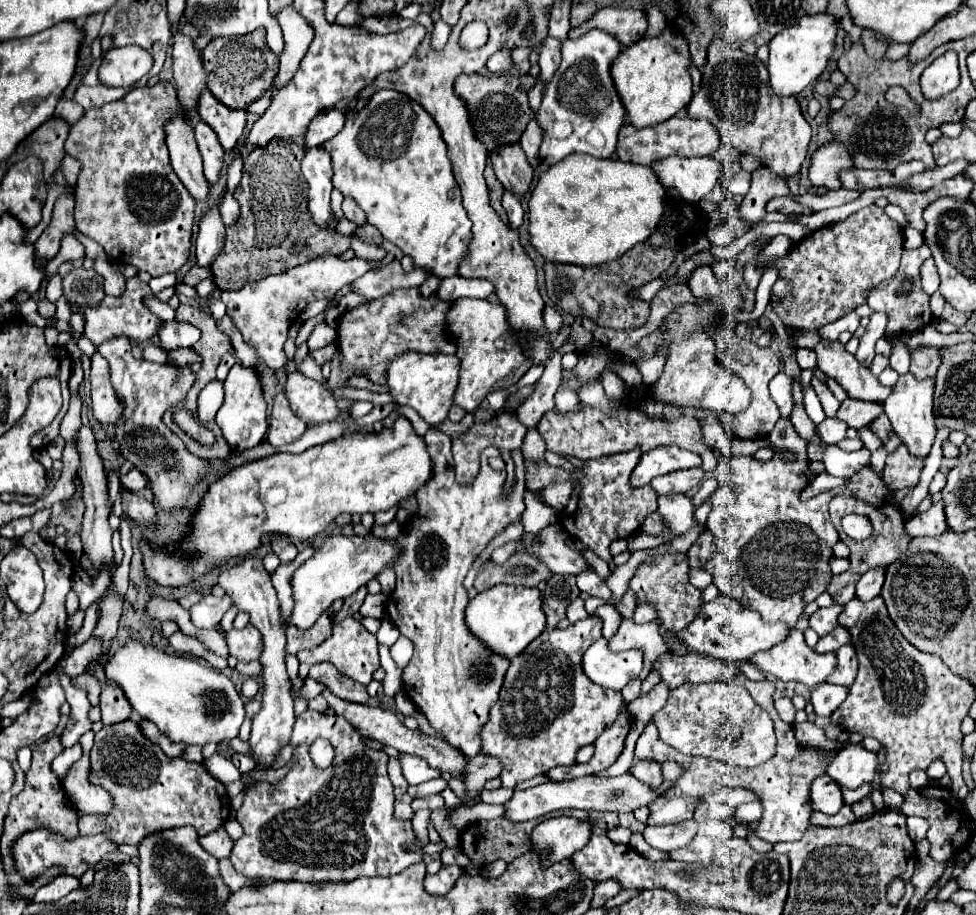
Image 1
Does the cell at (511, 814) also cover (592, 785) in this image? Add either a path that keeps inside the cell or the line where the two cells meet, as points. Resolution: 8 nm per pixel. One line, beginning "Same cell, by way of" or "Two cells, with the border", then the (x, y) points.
Same cell, by way of (551, 803)

